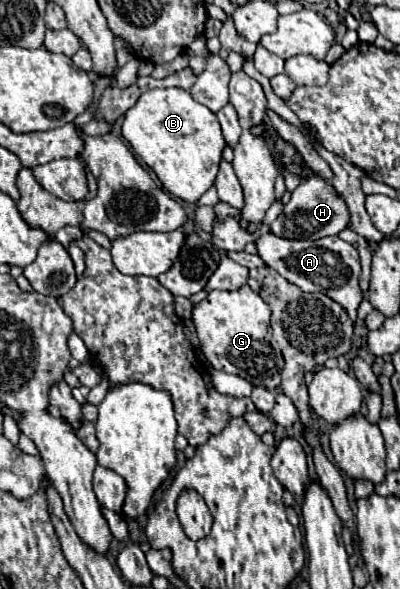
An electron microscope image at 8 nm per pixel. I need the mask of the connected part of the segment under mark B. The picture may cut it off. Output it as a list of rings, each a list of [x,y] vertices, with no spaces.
[[[152,89],[142,93],[136,105],[130,107],[124,115],[122,137],[132,145],[140,159],[158,175],[162,187],[170,191],[174,197],[188,203],[196,203],[214,185],[218,163],[222,159],[222,149],[226,147],[216,115],[208,107],[194,101],[192,95],[184,89]]]

